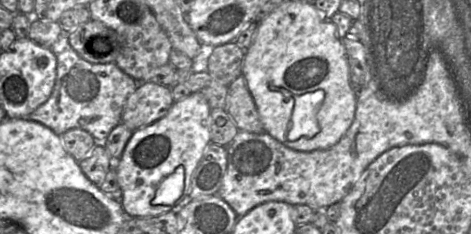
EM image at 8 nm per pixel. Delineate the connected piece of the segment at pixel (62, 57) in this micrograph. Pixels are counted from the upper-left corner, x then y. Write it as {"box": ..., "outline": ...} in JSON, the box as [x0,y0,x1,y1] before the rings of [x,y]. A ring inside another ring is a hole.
{"box":[26,33,138,140],"outline":[[[63,33],[61,36],[55,41],[55,43],[50,47],[53,53],[56,56],[57,59],[57,69],[56,69],[56,80],[55,84],[52,90],[52,93],[47,101],[45,101],[43,104],[41,104],[38,108],[36,108],[32,113],[30,113],[26,118],[32,121],[39,122],[46,127],[50,128],[54,133],[61,136],[65,132],[67,132],[70,129],[78,128],[82,129],[84,131],[87,131],[90,133],[94,139],[101,139],[106,140],[109,133],[112,131],[112,129],[117,126],[119,123],[121,123],[121,116],[124,109],[124,106],[126,104],[126,101],[128,97],[136,90],[138,86],[138,82],[133,79],[131,76],[127,75],[125,72],[123,72],[115,63],[106,63],[106,64],[95,64],[90,63],[86,60],[84,60],[70,45],[67,33]]]}

